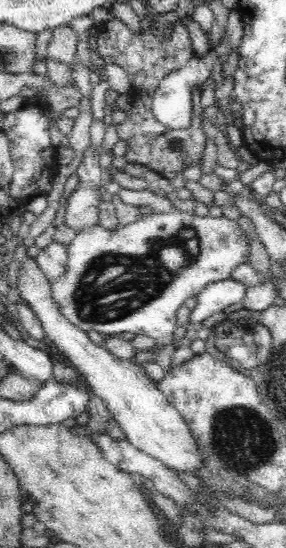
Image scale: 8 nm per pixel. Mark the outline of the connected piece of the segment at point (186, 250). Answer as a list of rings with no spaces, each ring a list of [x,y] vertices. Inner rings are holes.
[[[175,211],[175,213],[153,213],[153,215],[143,215],[141,219],[134,220],[134,223],[119,225],[113,229],[105,229],[97,224],[87,225],[77,229],[78,233],[74,239],[67,245],[67,267],[63,275],[51,284],[53,300],[61,307],[61,313],[69,320],[69,323],[80,327],[83,331],[99,332],[107,336],[118,336],[119,333],[133,333],[133,335],[145,334],[153,337],[157,344],[162,346],[175,343],[173,332],[177,323],[175,314],[177,310],[184,305],[184,302],[196,297],[209,285],[209,283],[218,283],[231,278],[233,269],[242,264],[250,264],[250,243],[246,235],[241,230],[237,221],[227,219],[227,217],[199,216],[195,213],[185,211]]]

